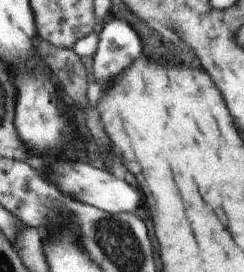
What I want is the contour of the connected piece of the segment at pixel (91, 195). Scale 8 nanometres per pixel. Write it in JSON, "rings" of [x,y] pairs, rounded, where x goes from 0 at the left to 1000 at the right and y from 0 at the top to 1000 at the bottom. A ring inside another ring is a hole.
{"rings":[[[242,599],[217,607],[201,629],[201,658],[217,673],[234,673],[234,688],[250,695],[258,673],[258,702],[266,717],[291,728],[291,717],[340,746],[389,754],[406,768],[422,768],[430,783],[545,783],[570,746],[578,746],[578,717],[553,688],[537,688],[520,665],[496,665],[496,651],[447,636],[439,621],[406,621],[381,614],[373,599]]]}

